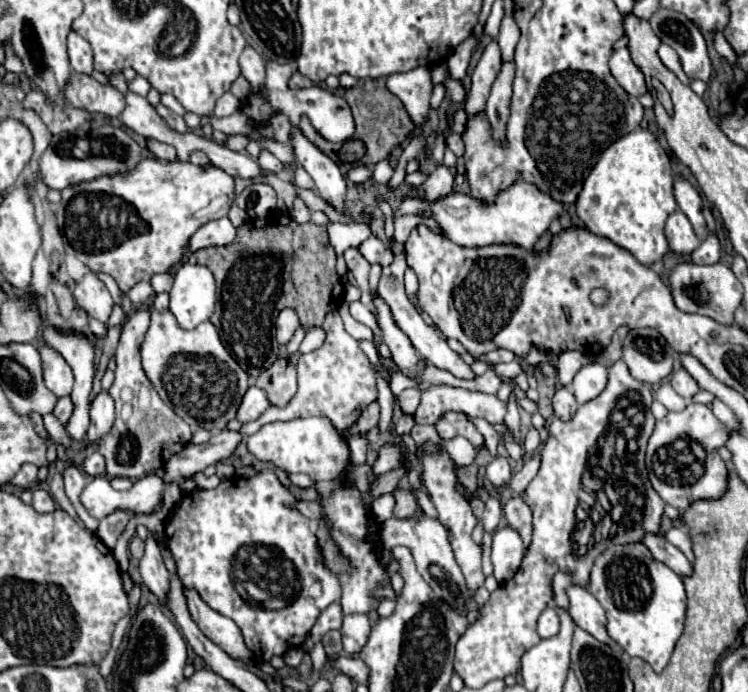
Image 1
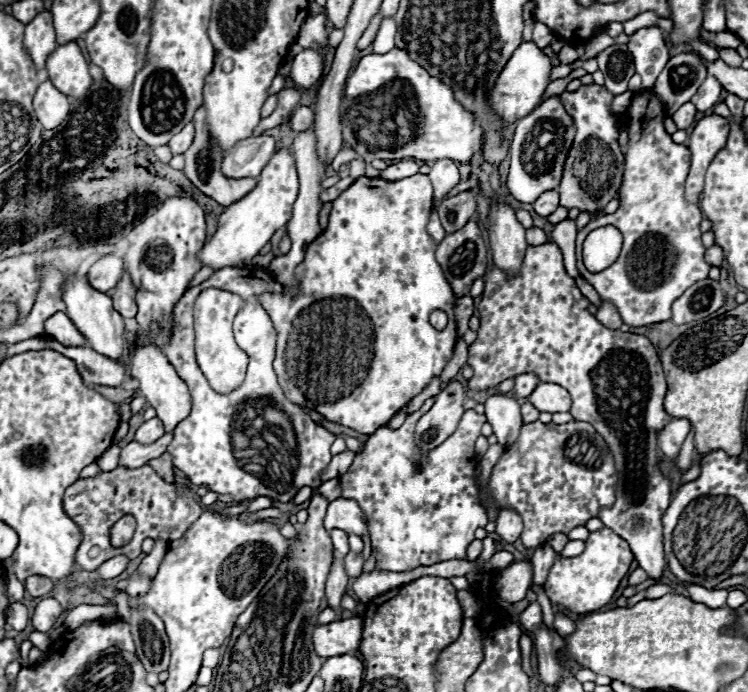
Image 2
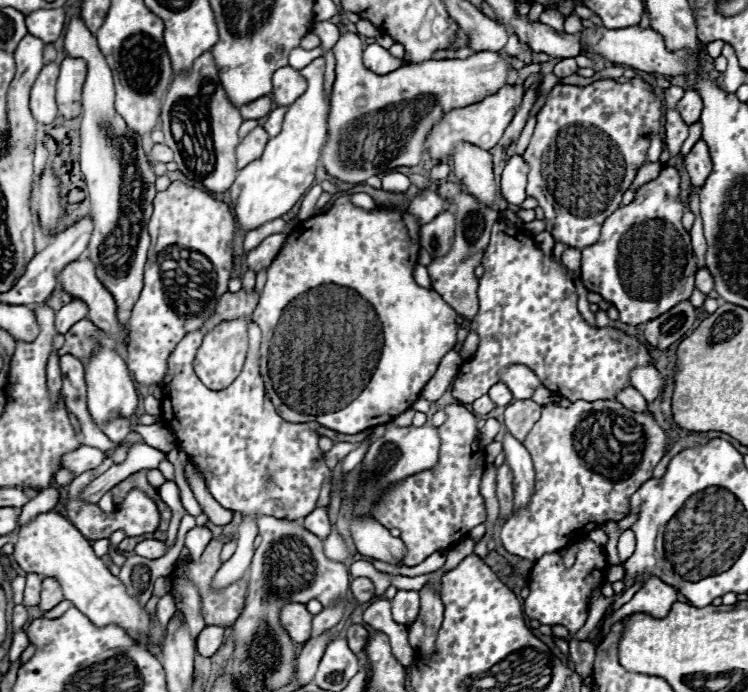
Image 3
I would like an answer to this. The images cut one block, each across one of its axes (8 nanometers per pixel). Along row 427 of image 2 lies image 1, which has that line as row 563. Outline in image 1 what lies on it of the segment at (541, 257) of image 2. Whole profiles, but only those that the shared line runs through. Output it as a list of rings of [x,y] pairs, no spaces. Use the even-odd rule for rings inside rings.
[[[642,542],[624,544],[624,546],[610,546],[600,554],[592,566],[590,574],[590,592],[606,610],[606,630],[608,636],[624,648],[626,654],[638,656],[646,660],[656,672],[662,672],[672,656],[674,644],[682,634],[684,628],[684,612],[686,612],[686,590],[682,578],[664,566],[664,562],[656,562],[650,550]]]

